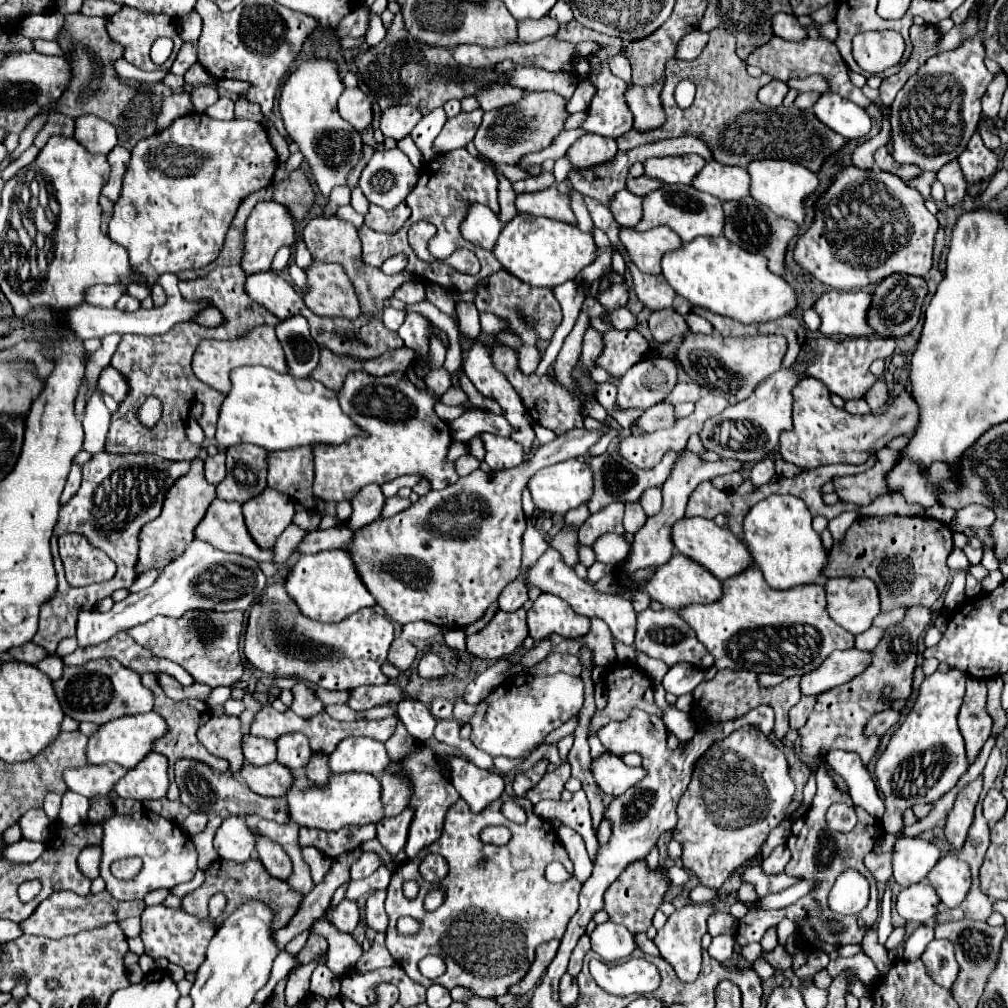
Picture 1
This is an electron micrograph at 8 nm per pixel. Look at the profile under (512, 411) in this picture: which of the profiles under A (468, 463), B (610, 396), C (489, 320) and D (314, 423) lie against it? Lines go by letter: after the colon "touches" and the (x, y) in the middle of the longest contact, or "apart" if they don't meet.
A: apart
B: apart
C: touches (488, 334)
D: apart

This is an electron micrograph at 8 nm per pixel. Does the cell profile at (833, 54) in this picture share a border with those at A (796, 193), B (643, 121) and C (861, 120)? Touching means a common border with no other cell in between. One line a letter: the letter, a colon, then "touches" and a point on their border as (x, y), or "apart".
A: apart
B: apart
C: touches (846, 98)

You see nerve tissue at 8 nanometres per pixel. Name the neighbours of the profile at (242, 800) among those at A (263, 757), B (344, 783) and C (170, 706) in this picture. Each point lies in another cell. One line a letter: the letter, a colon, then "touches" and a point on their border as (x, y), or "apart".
A: apart
B: touches (287, 808)
C: touches (192, 760)

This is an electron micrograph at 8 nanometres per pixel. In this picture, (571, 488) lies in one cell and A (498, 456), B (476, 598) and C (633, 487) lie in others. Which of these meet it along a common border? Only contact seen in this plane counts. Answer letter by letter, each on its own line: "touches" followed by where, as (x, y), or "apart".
A: apart
B: touches (548, 465)
C: touches (593, 477)

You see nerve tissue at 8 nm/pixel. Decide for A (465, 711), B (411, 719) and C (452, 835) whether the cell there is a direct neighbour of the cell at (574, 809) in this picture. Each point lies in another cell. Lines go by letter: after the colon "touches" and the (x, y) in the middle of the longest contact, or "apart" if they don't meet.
A: apart
B: apart
C: touches (539, 816)

